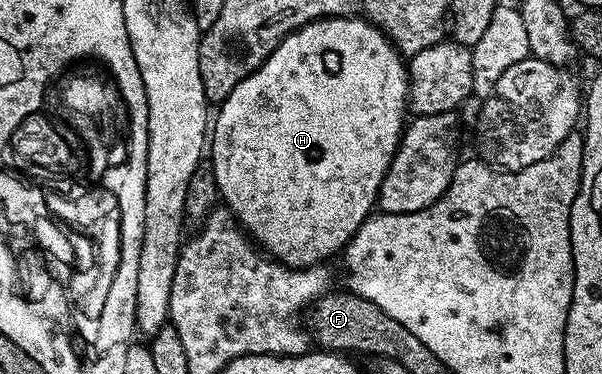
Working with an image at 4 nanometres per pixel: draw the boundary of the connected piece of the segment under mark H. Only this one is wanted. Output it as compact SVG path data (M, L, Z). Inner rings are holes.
M325 17L322 21L311 21L307 25L303 25L300 29L295 29L287 36L284 41L274 49L269 55L269 59L265 59L265 63L261 63L261 67L257 71L253 71L245 79L241 79L241 83L237 83L237 87L233 87L233 91L229 91L229 95L218 106L219 114L214 114L213 128L209 133L209 164L215 178L217 179L217 187L219 188L219 196L222 204L235 214L240 225L244 230L257 242L260 249L264 253L281 262L282 265L288 265L290 269L307 269L310 265L317 265L326 262L326 257L331 257L335 252L346 250L347 245L351 241L351 236L363 226L364 221L372 216L373 210L376 208L379 200L379 188L385 179L385 171L389 171L389 163L393 163L393 155L399 150L399 140L403 137L405 128L405 118L409 113L409 102L407 100L407 65L398 49L391 44L391 39L384 35L375 25L371 25L368 21L361 17Z

